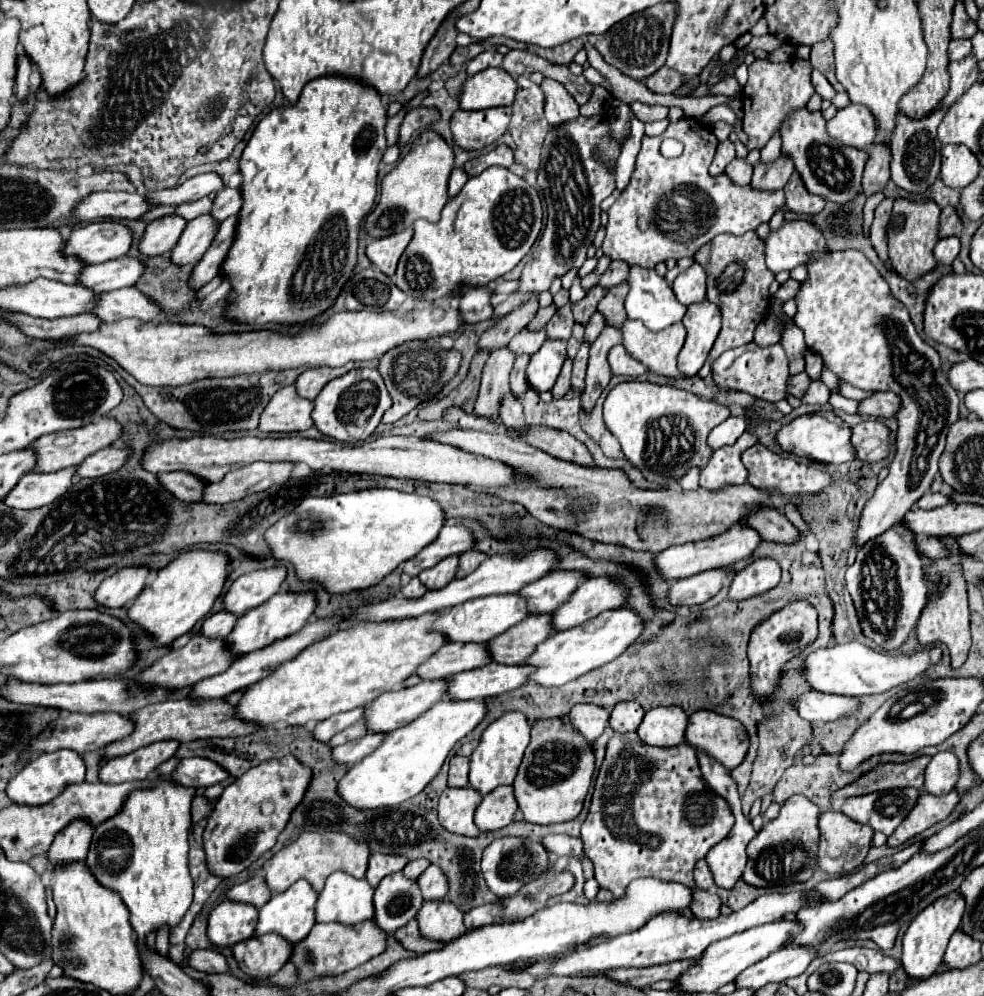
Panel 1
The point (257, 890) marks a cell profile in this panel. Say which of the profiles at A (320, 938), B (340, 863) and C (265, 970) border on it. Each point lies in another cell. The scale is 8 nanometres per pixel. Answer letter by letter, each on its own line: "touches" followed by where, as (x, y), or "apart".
A: apart
B: touches (265, 882)
C: apart

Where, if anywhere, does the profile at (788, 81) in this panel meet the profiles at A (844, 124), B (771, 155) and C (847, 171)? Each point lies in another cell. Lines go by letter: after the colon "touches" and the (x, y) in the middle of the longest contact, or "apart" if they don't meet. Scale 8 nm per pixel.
A: apart
B: touches (769, 139)
C: touches (789, 115)

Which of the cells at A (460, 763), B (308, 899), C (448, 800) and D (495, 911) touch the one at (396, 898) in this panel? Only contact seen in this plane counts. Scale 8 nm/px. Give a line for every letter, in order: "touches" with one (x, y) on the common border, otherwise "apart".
A: apart
B: apart
C: apart
D: apart

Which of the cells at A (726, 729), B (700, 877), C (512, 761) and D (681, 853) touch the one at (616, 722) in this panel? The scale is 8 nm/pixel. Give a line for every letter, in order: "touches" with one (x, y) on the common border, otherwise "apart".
A: apart
B: apart
C: apart
D: touches (625, 732)

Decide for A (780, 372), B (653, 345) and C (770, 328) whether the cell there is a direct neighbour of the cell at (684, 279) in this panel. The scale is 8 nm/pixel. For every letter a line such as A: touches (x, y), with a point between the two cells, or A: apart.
A: apart
B: apart
C: apart

